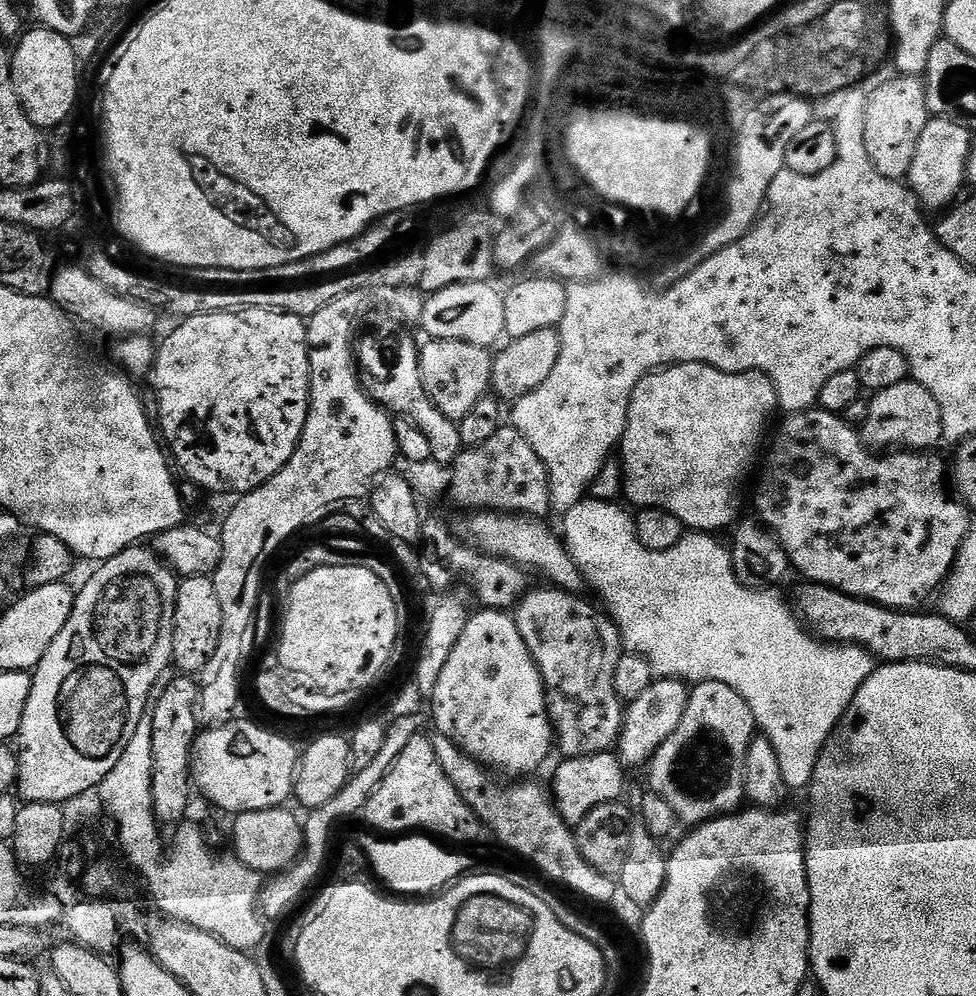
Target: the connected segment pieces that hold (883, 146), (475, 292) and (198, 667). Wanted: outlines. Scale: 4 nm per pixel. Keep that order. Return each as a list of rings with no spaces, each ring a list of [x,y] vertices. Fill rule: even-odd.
[[[894,76],[868,92],[865,137],[866,152],[875,169],[891,180],[905,179],[911,168],[917,144],[928,120],[923,81],[919,77]]]
[[[470,281],[446,285],[425,299],[424,309],[418,317],[418,324],[424,327],[428,340],[449,340],[470,342],[470,346],[491,349],[505,339],[506,306],[504,292],[495,288],[495,283]]]
[[[185,576],[176,585],[176,609],[174,610],[174,646],[172,647],[172,658],[174,668],[180,674],[199,674],[204,671],[206,662],[214,658],[214,650],[218,650],[218,638],[222,638],[222,606],[218,603],[218,590],[214,586],[212,576]]]

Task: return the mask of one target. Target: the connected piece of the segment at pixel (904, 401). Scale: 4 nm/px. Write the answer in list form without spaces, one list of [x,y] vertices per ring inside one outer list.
[[[909,378],[898,382],[898,386],[890,386],[890,390],[875,393],[868,400],[868,413],[866,422],[862,426],[862,435],[865,444],[873,450],[911,450],[913,452],[932,450],[937,447],[936,443],[944,440],[942,410],[938,410],[938,402],[934,402],[934,394],[930,394],[926,386]]]

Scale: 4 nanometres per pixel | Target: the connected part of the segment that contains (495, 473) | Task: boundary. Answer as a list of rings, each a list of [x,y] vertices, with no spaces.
[[[501,426],[498,434],[482,442],[482,446],[465,448],[450,469],[450,497],[460,508],[514,512],[537,518],[549,515],[552,499],[548,471],[542,458],[534,454],[534,446],[530,446],[530,442],[526,442],[516,428]]]

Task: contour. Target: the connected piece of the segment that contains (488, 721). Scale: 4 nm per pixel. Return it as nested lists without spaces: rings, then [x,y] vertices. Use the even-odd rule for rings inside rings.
[[[480,610],[477,613],[477,616],[476,613],[469,615],[466,630],[462,630],[462,638],[458,638],[458,646],[454,646],[454,654],[450,654],[446,666],[442,666],[442,678],[438,678],[438,686],[430,697],[432,716],[436,719],[435,731],[459,744],[465,752],[479,760],[485,768],[493,769],[508,778],[528,778],[536,774],[532,772],[538,771],[547,762],[548,755],[554,752],[554,733],[552,731],[552,720],[548,717],[548,695],[544,692],[544,679],[530,654],[530,650],[526,648],[526,642],[522,642],[522,634],[518,634],[515,619],[507,611]]]

